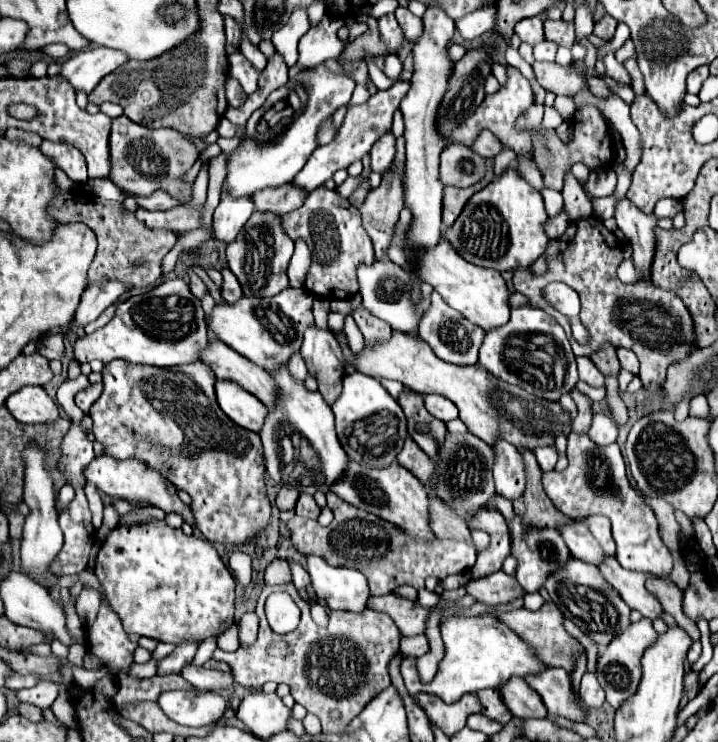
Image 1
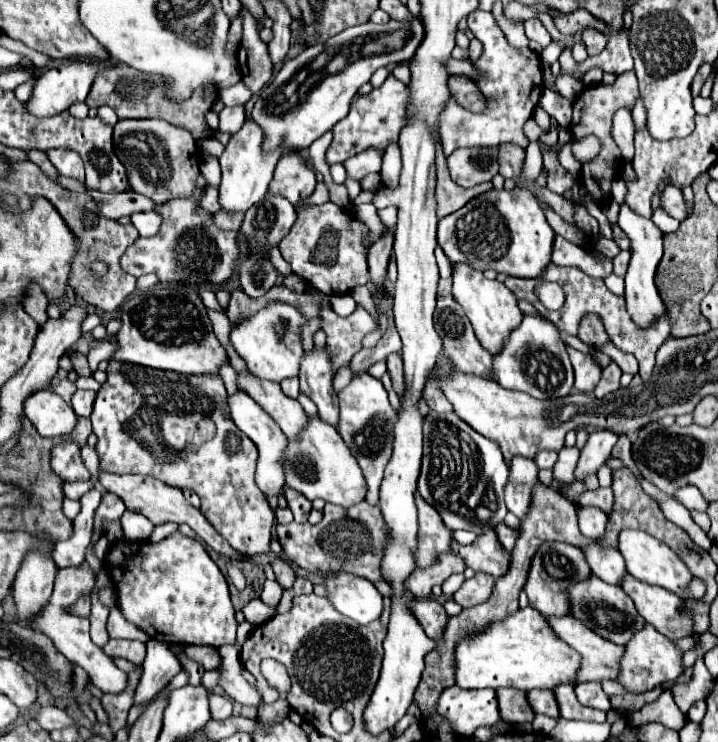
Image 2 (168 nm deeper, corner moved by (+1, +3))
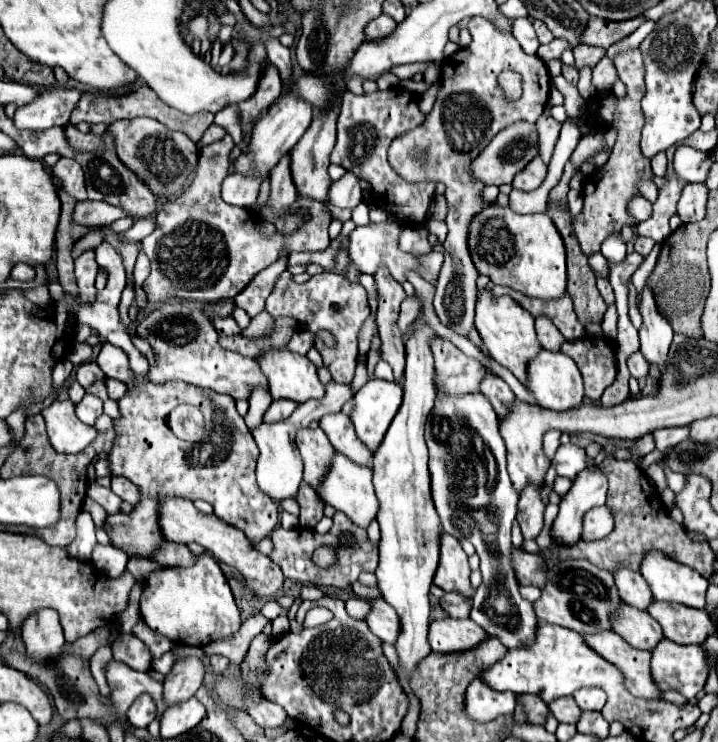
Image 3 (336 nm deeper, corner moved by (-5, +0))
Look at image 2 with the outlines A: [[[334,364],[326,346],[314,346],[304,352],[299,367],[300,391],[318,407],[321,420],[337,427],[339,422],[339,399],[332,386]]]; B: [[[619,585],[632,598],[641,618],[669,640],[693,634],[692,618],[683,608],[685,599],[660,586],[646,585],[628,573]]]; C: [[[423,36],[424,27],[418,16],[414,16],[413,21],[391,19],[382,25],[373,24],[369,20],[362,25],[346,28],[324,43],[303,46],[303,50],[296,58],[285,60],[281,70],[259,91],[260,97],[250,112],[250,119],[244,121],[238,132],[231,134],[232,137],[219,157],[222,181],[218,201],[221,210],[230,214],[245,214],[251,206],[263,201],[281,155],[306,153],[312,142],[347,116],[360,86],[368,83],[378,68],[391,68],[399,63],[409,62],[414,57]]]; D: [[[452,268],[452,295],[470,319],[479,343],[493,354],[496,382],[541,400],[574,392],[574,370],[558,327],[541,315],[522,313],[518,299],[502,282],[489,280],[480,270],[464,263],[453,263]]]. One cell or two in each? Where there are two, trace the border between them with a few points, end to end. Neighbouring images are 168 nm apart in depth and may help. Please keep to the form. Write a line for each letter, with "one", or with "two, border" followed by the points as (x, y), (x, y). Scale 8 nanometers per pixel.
A: one
B: one
C: two, border (250, 119), (263, 134), (261, 149), (265, 152), (278, 149), (282, 153)
D: two, border (525, 314), (521, 322), (503, 341), (495, 355)

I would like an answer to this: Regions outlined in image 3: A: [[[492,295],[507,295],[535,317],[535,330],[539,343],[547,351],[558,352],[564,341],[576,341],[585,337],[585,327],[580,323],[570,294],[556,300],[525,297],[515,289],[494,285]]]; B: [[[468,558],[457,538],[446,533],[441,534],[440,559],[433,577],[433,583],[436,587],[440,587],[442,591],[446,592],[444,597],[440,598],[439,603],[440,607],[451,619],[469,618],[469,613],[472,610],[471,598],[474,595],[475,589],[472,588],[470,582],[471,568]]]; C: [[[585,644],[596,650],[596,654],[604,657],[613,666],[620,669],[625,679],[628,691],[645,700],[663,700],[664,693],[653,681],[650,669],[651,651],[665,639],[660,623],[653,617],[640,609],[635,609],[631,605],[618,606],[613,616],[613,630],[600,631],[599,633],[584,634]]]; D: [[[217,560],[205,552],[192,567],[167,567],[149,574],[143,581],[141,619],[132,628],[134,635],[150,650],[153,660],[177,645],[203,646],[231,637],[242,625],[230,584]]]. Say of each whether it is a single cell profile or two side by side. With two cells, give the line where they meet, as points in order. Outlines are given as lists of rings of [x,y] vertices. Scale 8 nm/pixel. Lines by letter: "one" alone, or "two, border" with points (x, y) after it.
A: two, border (535, 318), (543, 315), (566, 340)
B: two, border (446, 592), (454, 591), (470, 598)
C: two, border (612, 631), (619, 634), (636, 648), (646, 649), (650, 652)
D: two, border (141, 617), (149, 628), (177, 644)

